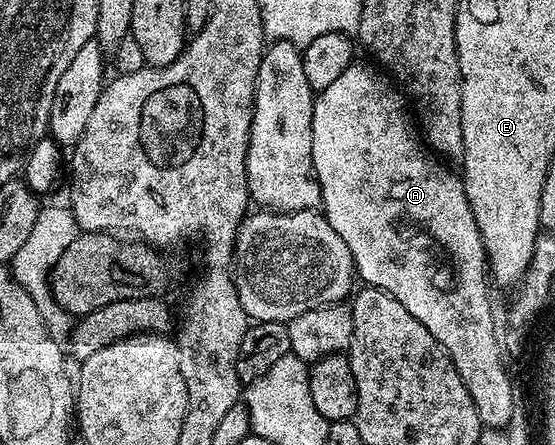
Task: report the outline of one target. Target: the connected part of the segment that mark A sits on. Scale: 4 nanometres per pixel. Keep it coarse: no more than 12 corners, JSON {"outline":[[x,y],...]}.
{"outline":[[387,75],[314,99],[321,213],[446,349],[483,427],[510,386],[461,177]]}

